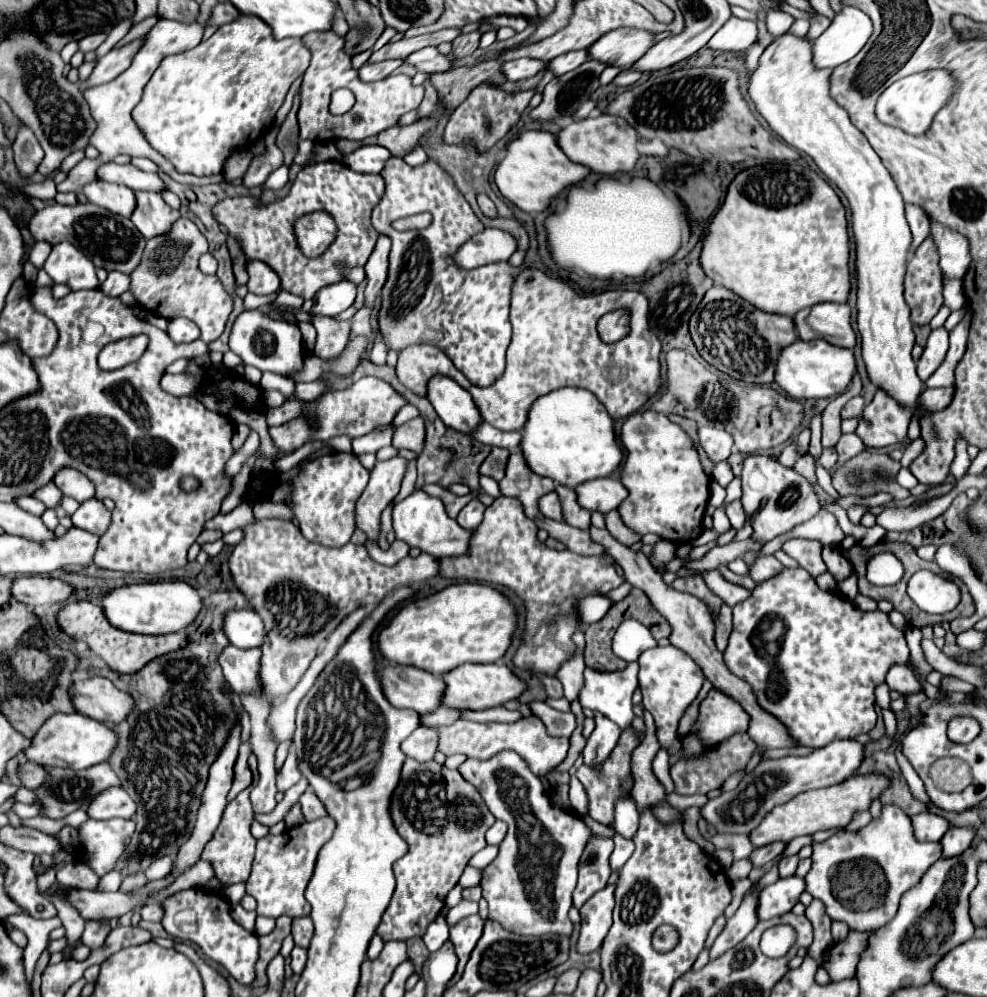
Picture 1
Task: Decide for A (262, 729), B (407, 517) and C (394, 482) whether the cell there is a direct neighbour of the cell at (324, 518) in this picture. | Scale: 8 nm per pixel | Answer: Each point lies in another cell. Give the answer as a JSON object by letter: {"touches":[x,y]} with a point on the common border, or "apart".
{"A":{"touches":[317,542]},"B":"apart","C":{"touches":[357,498]}}

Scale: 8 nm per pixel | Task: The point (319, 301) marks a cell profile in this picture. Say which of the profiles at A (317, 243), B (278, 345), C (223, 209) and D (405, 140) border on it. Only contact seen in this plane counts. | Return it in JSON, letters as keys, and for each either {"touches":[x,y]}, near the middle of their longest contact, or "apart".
{"A":"apart","B":"apart","C":{"touches":[326,285]},"D":"apart"}

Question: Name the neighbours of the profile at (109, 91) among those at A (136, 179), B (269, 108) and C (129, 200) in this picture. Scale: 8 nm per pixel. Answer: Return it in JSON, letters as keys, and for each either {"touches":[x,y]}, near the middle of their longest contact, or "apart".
{"A":{"touches":[100,166]},"B":{"touches":[144,133]},"C":{"touches":[86,184]}}

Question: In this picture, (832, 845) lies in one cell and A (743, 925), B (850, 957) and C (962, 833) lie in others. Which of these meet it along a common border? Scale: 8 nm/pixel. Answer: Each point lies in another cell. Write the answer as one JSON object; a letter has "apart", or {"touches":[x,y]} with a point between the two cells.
{"A":"apart","B":{"touches":[861,930]},"C":{"touches":[941,849]}}

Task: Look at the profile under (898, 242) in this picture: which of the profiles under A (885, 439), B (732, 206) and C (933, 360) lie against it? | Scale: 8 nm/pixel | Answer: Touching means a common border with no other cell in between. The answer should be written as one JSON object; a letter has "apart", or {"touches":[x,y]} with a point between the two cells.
{"A":{"touches":[895,400]},"B":{"touches":[824,177]},"C":{"touches":[917,373]}}

